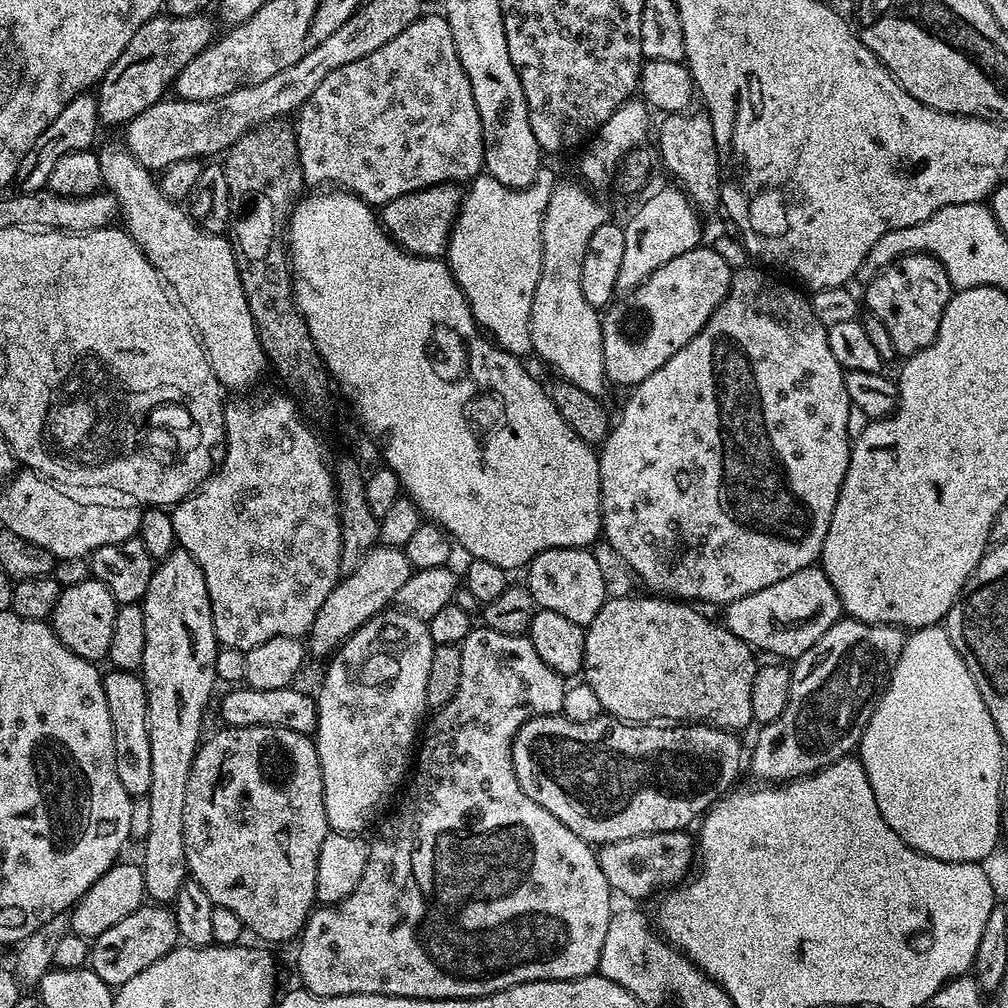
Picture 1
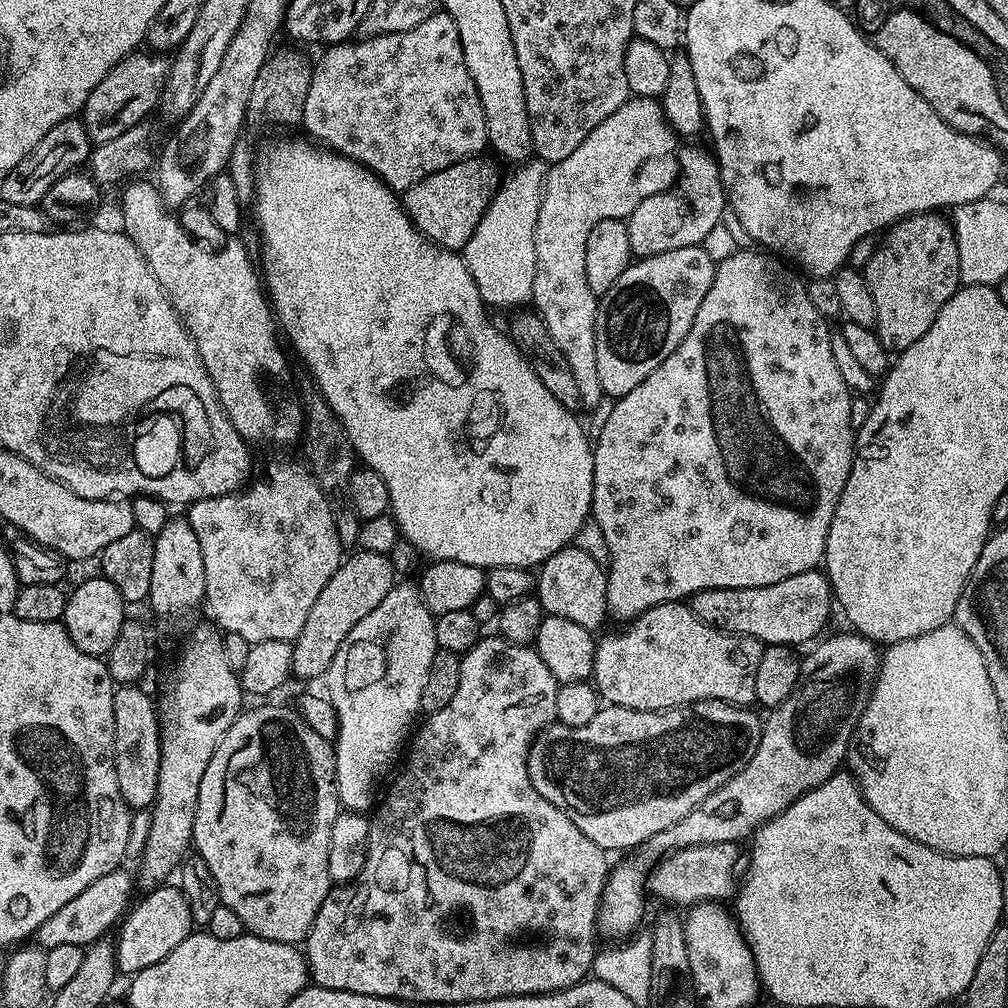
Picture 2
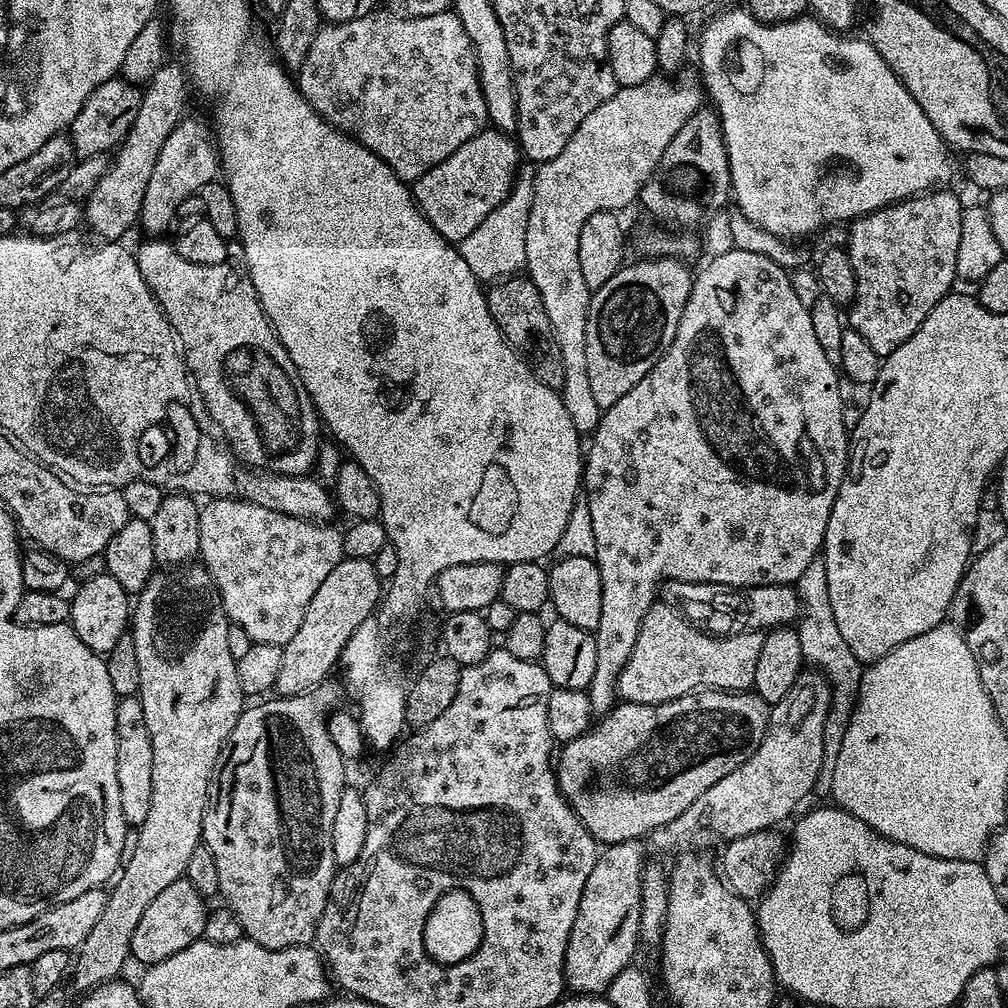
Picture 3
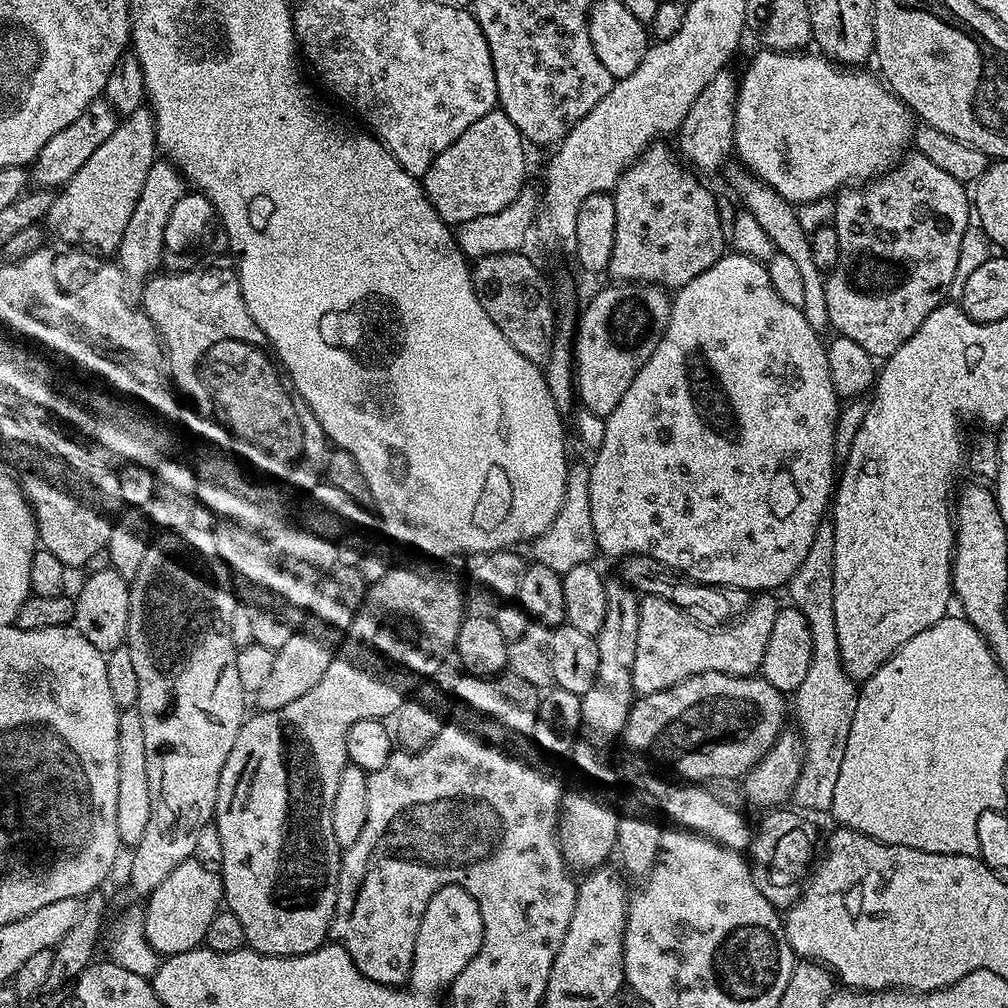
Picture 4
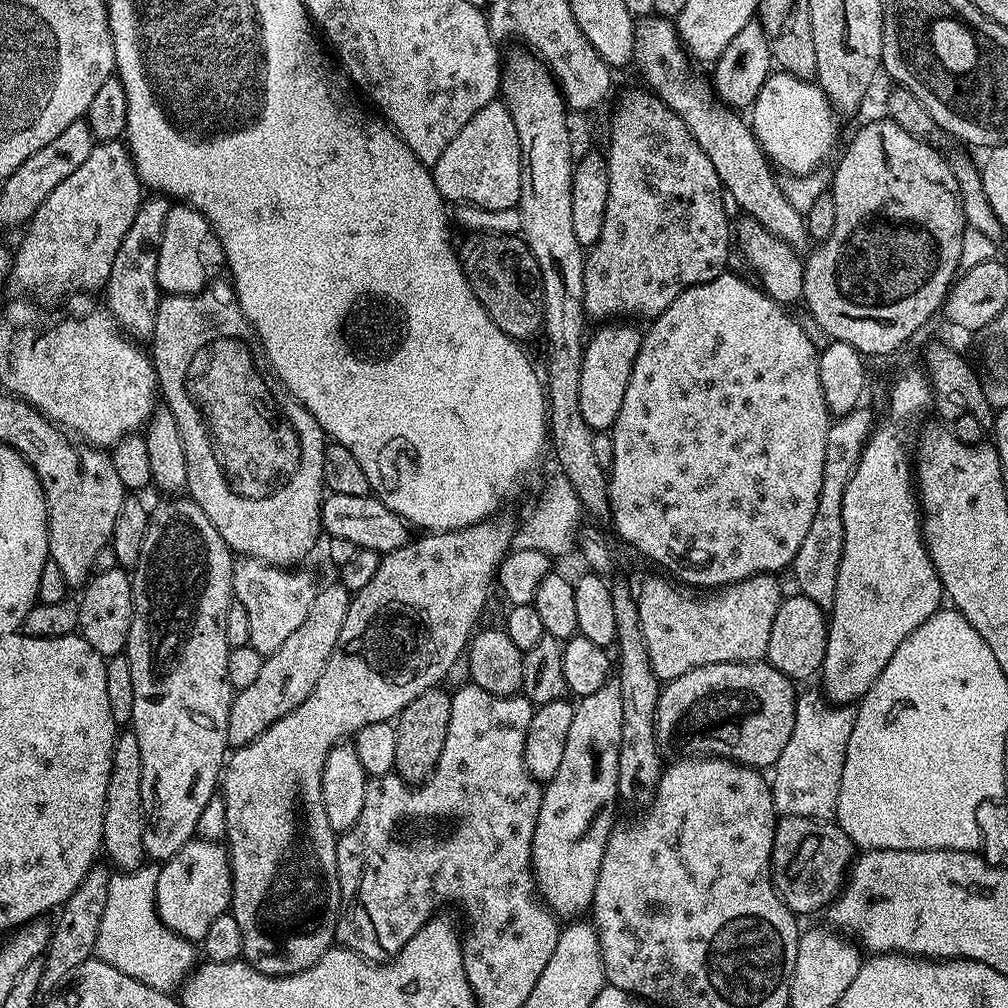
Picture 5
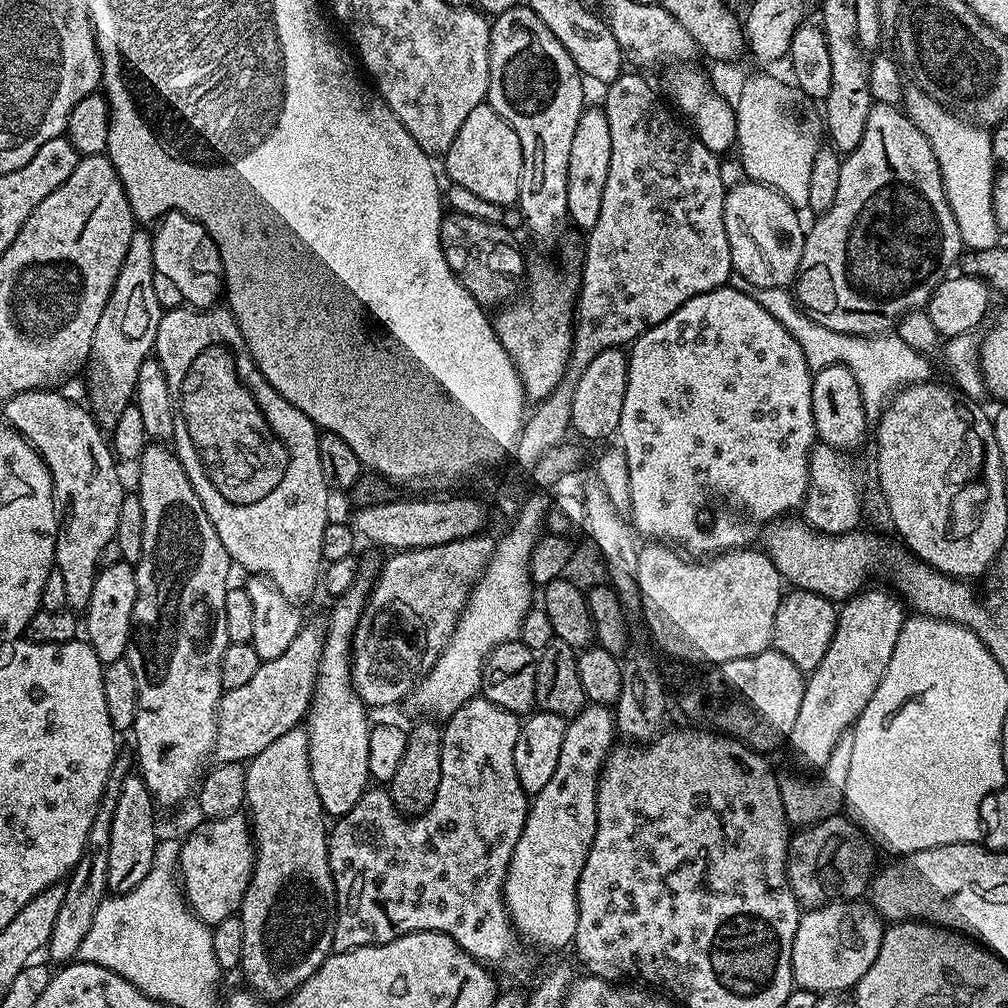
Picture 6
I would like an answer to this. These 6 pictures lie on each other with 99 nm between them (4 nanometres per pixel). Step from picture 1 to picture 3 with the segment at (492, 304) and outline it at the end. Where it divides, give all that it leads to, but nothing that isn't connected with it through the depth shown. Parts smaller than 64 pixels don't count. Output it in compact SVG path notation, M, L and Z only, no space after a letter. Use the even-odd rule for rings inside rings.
M521 167L516 182L512 185L512 192L504 199L502 206L490 210L490 214L482 218L482 226L478 226L478 230L474 230L474 234L465 240L459 241L462 258L466 258L466 266L470 266L477 280L495 282L525 271L526 222L530 222L530 206L534 198L533 175L531 167Z

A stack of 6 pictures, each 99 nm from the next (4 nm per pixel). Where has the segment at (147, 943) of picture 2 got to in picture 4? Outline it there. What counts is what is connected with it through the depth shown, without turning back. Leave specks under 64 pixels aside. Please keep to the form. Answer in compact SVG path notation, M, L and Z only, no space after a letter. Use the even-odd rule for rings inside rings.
M193 858L174 866L170 878L147 897L145 904L148 905L142 911L142 919L146 942L150 942L161 957L182 954L204 944L210 918L214 918L224 904L224 881L217 869L207 868L201 860Z

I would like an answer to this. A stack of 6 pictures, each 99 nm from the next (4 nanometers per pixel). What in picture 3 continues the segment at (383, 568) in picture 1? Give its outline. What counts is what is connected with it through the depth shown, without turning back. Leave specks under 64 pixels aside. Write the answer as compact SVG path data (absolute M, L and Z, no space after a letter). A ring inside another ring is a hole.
M345 558L339 560L326 574L322 586L318 586L318 594L310 598L310 606L306 606L306 614L302 618L302 626L298 626L294 638L290 642L283 644L282 667L278 670L275 691L280 696L300 696L303 692L310 692L319 684L325 683L329 679L328 671L335 669L340 662L340 656L344 652L344 647L349 638L366 622L366 618L375 613L382 599L382 579L376 573L375 566L371 560L362 558Z

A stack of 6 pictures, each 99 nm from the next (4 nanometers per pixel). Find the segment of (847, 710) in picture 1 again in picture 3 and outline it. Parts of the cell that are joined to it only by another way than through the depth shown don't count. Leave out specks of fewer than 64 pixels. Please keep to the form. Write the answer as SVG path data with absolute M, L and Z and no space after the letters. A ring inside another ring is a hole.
M815 670L801 671L800 677L786 690L786 698L771 705L768 714L768 729L754 754L738 766L738 770L730 770L722 782L714 782L702 798L698 798L685 812L678 814L674 822L666 822L664 828L656 828L650 834L650 840L656 848L676 848L684 850L696 835L717 836L720 842L737 840L746 834L767 832L775 829L804 799L813 795L816 779L824 765L824 727L828 717L828 708L832 705L832 690L828 686L828 679L821 672ZM639 839L607 845L597 855L590 878L586 878L582 902L578 902L578 918L574 918L564 955L564 982L573 993L607 993L618 974L633 963L636 944L641 943L640 870L646 863L644 843Z

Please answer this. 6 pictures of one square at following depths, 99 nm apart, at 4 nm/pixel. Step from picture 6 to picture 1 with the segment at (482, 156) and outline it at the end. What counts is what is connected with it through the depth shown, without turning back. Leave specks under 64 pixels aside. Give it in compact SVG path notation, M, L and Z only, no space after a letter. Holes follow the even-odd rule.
M435 184L420 192L402 194L379 209L378 219L384 231L404 249L414 256L440 258L447 253L448 239L452 225L456 223L456 213L460 211L462 192L456 184Z

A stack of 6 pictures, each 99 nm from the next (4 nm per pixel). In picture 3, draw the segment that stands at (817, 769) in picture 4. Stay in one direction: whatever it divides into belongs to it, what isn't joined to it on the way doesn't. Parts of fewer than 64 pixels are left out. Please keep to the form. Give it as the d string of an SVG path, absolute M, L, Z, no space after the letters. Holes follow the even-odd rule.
M823 559L812 560L810 566L802 570L794 587L796 597L800 600L800 615L795 630L798 642L802 642L804 663L821 672L828 679L828 686L832 690L832 705L828 708L824 727L824 765L818 774L814 789L817 797L827 797L832 790L834 762L838 758L838 750L842 750L842 738L846 734L846 726L856 706L856 698L860 695L862 665L858 658L854 658L854 654L850 654L850 646L846 646L846 641L838 630L838 622L834 622L834 606L830 606L830 586L826 582L826 566Z

